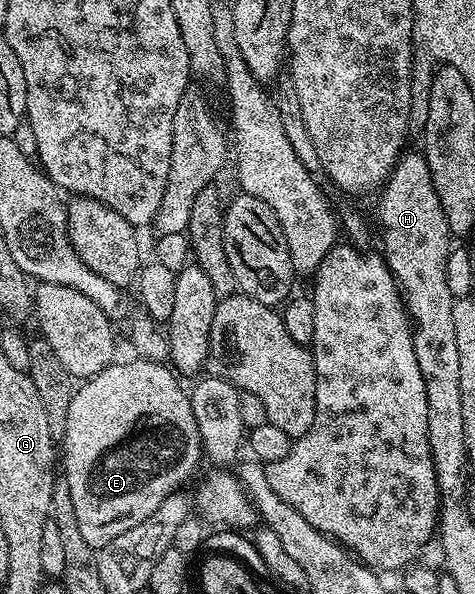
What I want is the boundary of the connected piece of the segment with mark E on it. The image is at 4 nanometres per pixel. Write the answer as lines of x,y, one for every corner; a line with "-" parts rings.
119,360
117,363
109,365
104,371
97,373
96,376
83,380
75,388
71,406
68,409
67,431
64,440
64,447
66,447
64,479
68,483
68,491
72,495
72,507
76,507
76,524
80,526
80,535
84,535
84,543
88,543
90,548
95,551
101,549
112,539
116,539
116,535
124,535
124,531
128,531
128,527
136,527
136,523
144,523
144,519
148,519
158,510
165,497
183,488
182,484
193,475
194,468
201,461
204,461
202,436
198,430
196,415
192,411
190,394
185,388
182,390
181,383
177,381
179,378
176,376
175,370
169,364
161,361
133,360

